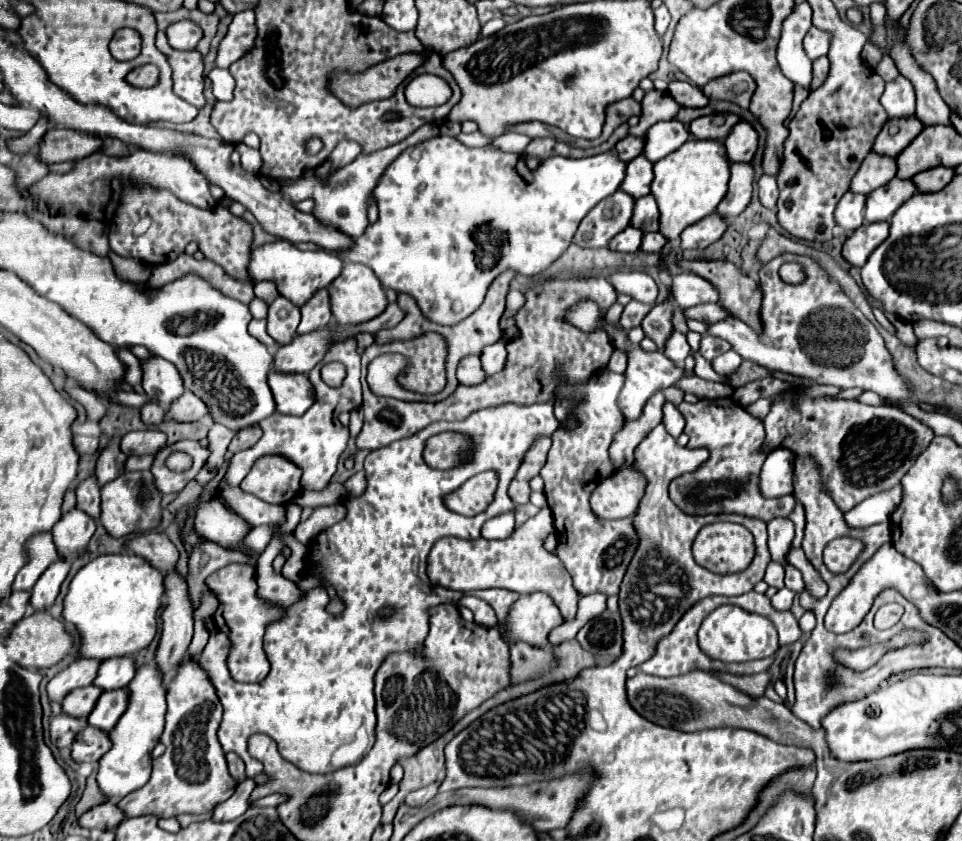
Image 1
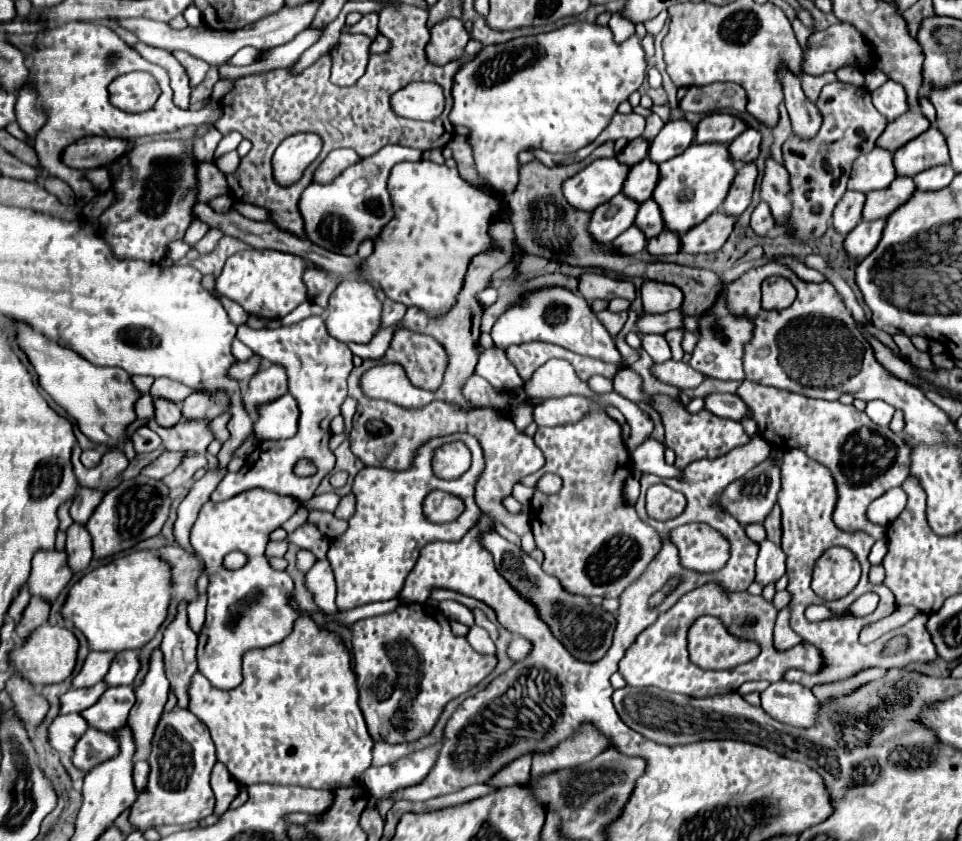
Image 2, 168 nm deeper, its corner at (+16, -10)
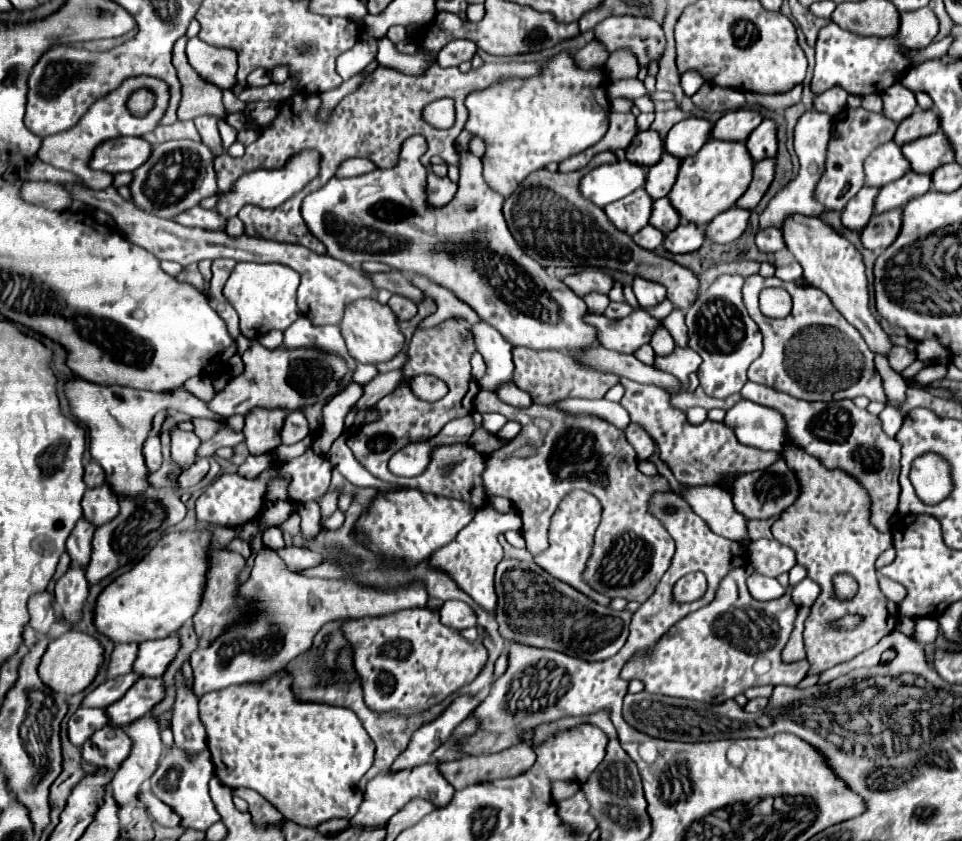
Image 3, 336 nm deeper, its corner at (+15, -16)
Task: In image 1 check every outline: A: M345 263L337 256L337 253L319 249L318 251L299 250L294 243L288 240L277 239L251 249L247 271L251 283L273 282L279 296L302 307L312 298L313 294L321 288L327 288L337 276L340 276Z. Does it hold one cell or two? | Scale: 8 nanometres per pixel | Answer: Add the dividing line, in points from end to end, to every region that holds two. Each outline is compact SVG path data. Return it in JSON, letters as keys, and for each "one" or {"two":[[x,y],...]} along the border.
{"A":"one"}

